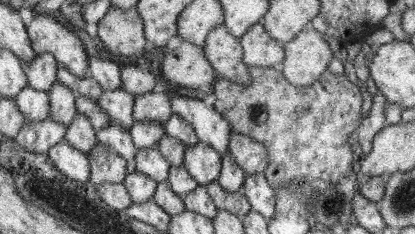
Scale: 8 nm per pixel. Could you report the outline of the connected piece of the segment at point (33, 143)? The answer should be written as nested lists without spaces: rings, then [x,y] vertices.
[[[51,115],[43,120],[26,120],[25,127],[18,133],[16,141],[25,150],[34,151],[42,158],[46,157],[50,147],[65,140],[65,127],[60,125]]]

